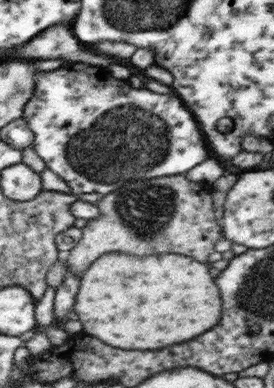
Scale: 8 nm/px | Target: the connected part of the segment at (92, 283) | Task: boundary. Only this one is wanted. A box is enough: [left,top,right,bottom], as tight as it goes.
[73,254,221,350]

